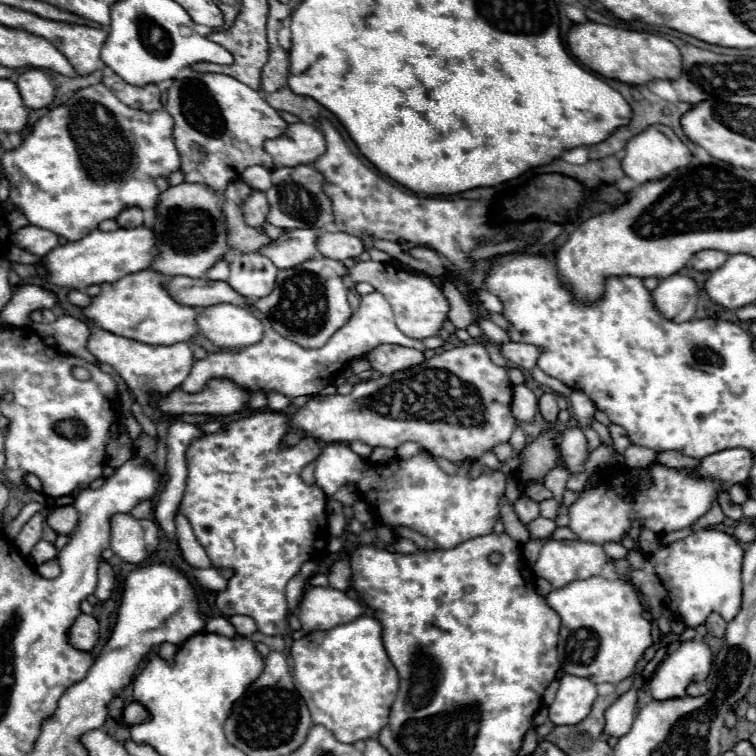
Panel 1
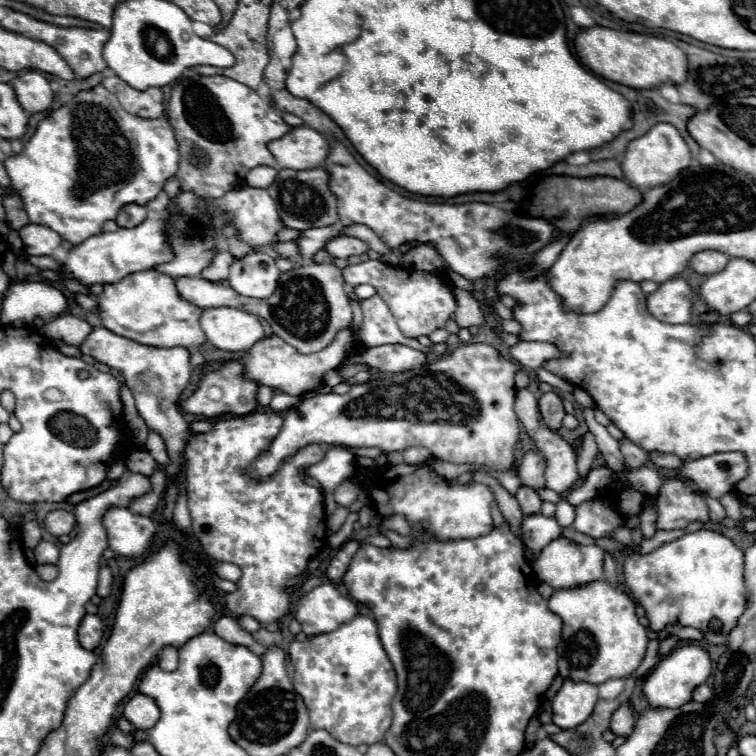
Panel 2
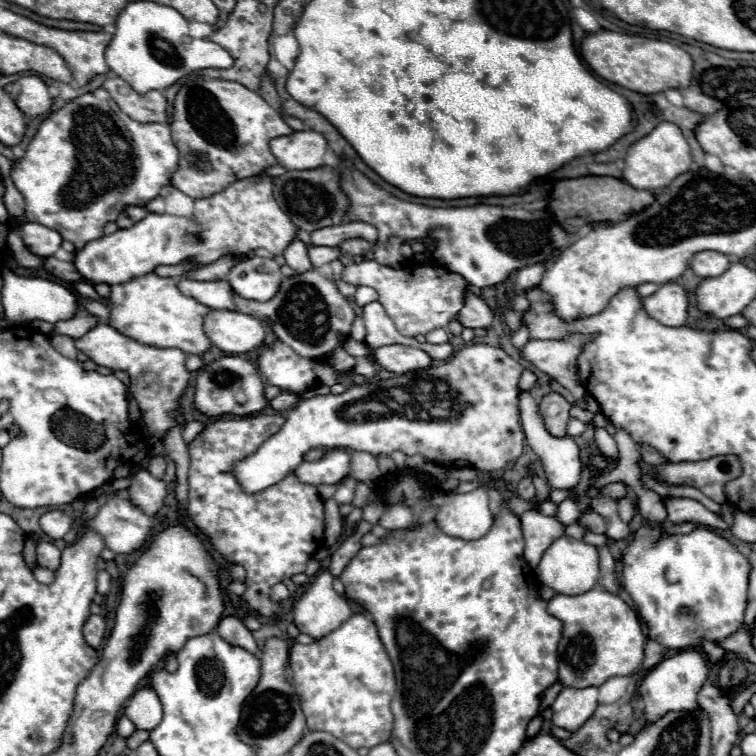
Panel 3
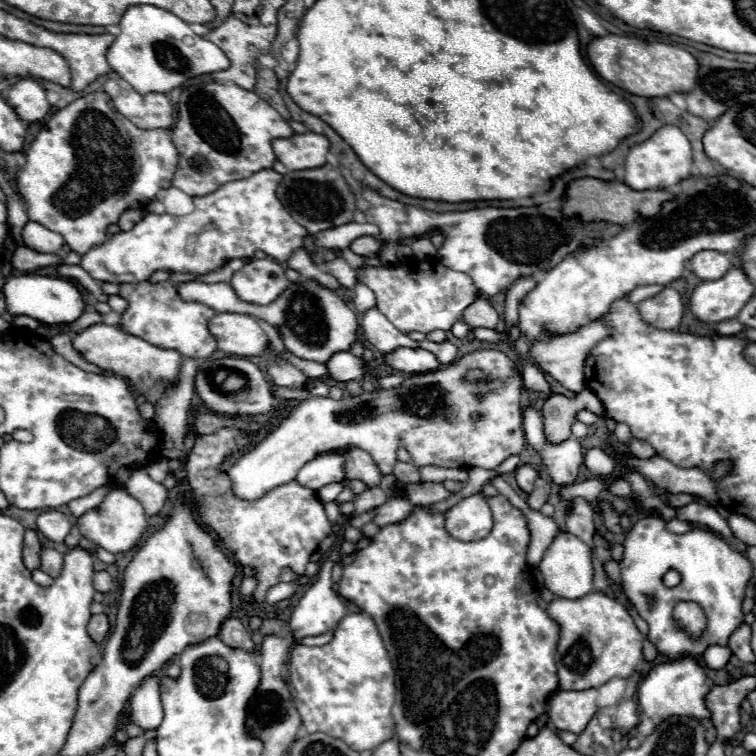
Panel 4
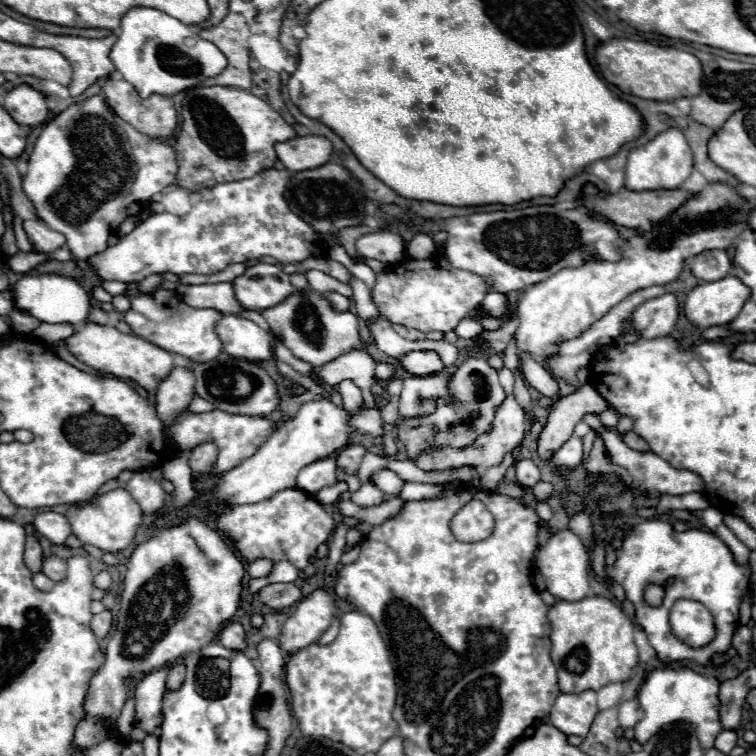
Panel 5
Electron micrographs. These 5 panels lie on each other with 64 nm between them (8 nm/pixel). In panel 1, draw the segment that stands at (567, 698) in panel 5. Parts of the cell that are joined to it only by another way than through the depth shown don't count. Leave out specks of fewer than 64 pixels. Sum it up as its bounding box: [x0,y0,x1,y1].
[548,674,598,726]

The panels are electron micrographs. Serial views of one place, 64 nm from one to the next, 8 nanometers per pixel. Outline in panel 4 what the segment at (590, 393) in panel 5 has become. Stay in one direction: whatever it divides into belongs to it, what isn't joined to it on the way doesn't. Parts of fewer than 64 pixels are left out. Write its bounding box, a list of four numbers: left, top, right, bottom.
[542,388,604,444]

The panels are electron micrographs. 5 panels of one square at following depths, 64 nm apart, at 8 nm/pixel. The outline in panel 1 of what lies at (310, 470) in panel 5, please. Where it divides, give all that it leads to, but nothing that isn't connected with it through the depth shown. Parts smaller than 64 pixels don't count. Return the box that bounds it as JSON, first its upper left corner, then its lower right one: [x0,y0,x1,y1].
[314,444,506,548]

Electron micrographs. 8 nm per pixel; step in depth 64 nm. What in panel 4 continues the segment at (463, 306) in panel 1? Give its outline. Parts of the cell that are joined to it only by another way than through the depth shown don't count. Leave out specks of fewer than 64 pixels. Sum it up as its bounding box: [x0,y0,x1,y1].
[464,298,498,328]

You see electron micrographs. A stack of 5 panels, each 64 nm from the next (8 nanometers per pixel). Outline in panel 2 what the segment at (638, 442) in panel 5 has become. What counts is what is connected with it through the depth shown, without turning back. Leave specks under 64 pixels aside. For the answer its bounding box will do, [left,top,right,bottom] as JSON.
[648,452,682,470]

